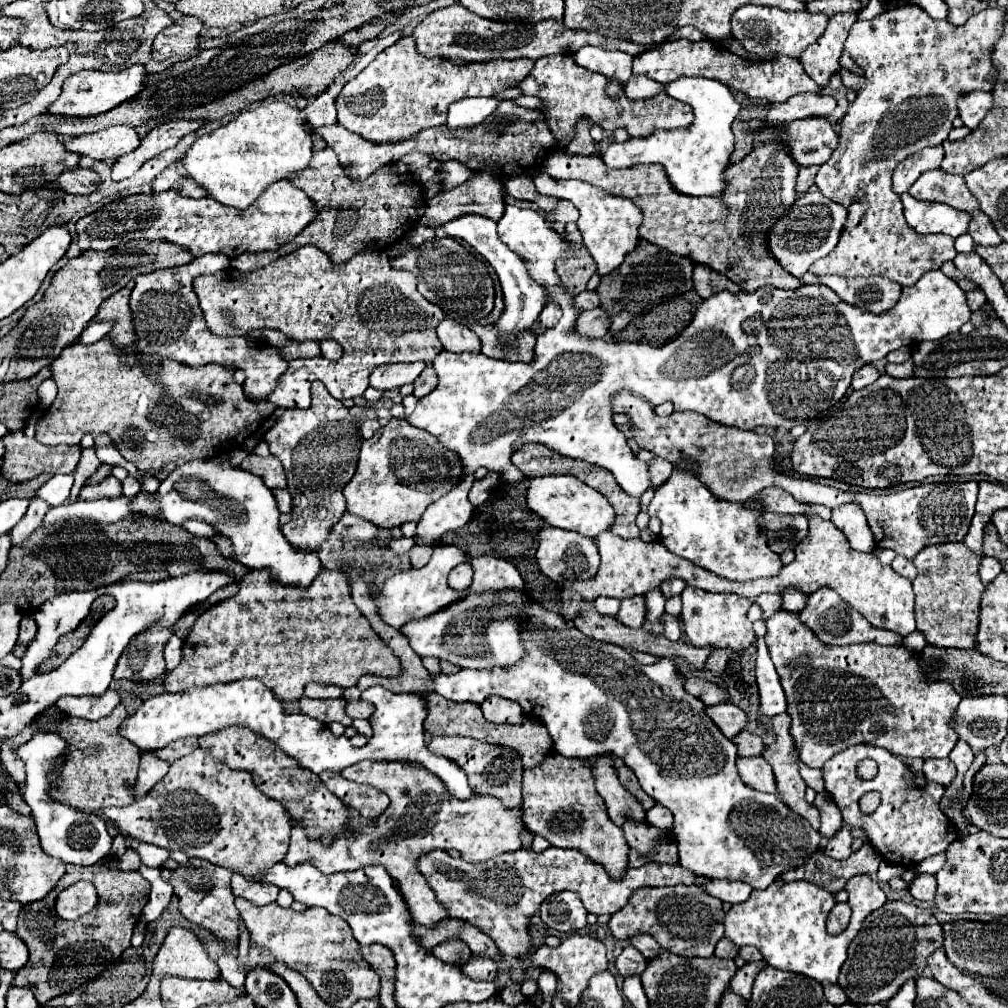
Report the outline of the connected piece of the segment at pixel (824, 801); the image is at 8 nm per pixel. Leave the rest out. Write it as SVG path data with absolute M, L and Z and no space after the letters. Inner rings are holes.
M817 793L817 797L815 797L815 801L813 801L813 805L819 809L819 813L821 813L821 827L819 827L819 833L823 835L823 837L833 837L839 829L841 829L841 825L843 825L843 819L841 819L841 811L837 809L837 805L835 805L835 801L829 797L829 793Z

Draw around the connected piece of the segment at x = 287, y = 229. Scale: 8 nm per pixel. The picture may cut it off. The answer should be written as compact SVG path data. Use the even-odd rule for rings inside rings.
M287 179L273 183L265 193L261 193L261 197L247 209L233 209L233 207L225 207L209 197L205 199L189 199L189 197L181 197L173 191L165 191L165 193L157 193L157 195L131 195L119 201L113 201L85 217L81 217L77 221L77 243L81 251L87 249L95 249L95 251L107 251L115 245L119 245L121 241L131 241L131 239L167 239L173 241L177 245L187 247L195 257L205 255L205 253L225 253L227 257L235 259L245 251L275 251L279 245L289 243L307 223L313 221L317 209L311 203L311 199L297 189L295 185L291 185Z

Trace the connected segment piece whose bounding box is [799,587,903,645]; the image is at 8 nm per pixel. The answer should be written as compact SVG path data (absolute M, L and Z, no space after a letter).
M821 587L809 595L805 609L799 613L799 619L805 621L805 625L827 645L851 645L851 643L865 643L865 641L873 641L879 645L899 645L903 641L903 637L897 637L897 633L893 631L873 627L865 617L861 617L855 609L851 609L829 587Z

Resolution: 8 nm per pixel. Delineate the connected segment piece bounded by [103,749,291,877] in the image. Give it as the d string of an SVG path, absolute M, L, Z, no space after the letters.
M195 749L193 753L173 761L169 765L169 773L145 797L135 799L127 807L105 807L103 815L121 831L127 831L127 835L143 843L153 843L171 851L179 849L189 857L199 857L219 867L237 869L243 877L265 873L265 869L285 859L289 847L291 817L285 813L285 807L279 801L265 797L257 785L253 785L253 777L249 777L249 773L229 769L201 749Z

